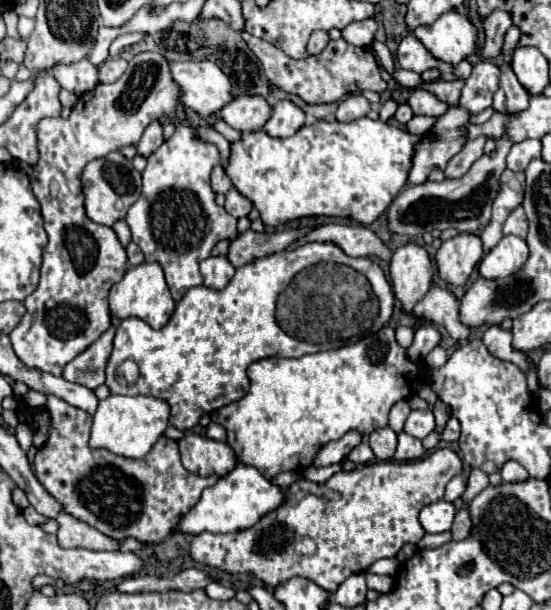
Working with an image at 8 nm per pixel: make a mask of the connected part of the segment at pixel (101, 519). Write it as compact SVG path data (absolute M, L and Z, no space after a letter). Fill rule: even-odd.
M47 395L47 409L53 417L53 431L47 443L37 451L35 455L35 475L43 483L43 487L59 501L63 503L65 511L77 517L79 521L89 523L91 527L99 529L101 533L113 537L113 539L127 539L135 537L145 543L159 543L171 531L175 529L175 523L179 517L189 511L201 497L201 491L205 487L211 487L217 483L219 475L201 477L191 471L187 471L179 459L179 447L177 441L169 437L161 437L155 447L145 455L145 459L129 459L119 457L107 449L91 449L89 447L89 433L91 433L91 415L87 411L81 411L63 399L55 395Z

